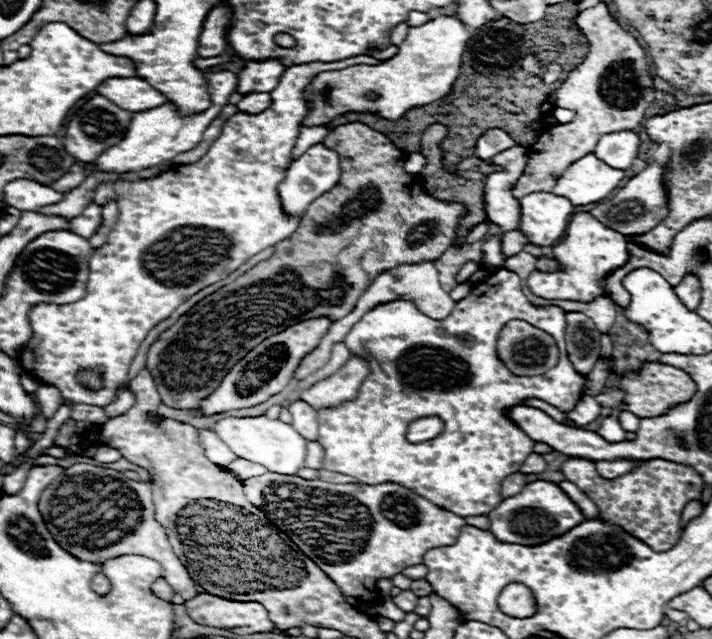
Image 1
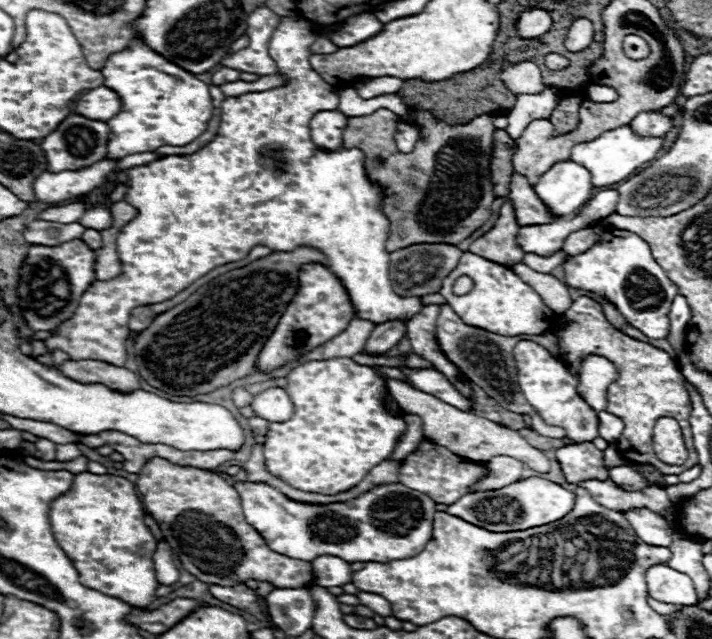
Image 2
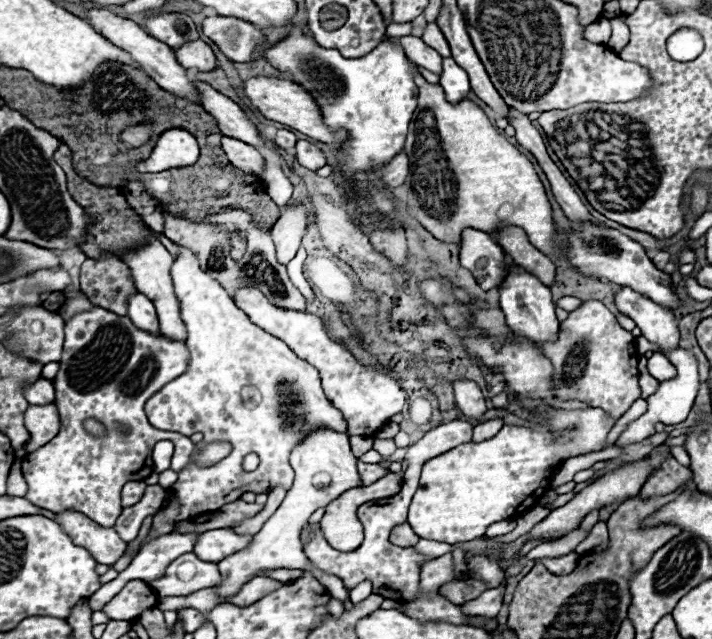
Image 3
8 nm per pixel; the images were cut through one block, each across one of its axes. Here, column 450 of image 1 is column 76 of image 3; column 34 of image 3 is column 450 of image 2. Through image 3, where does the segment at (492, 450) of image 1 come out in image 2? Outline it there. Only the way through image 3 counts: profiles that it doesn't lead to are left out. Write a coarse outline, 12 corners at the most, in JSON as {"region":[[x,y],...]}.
{"region":[[426,438],[398,480],[454,504],[482,476],[480,464]]}

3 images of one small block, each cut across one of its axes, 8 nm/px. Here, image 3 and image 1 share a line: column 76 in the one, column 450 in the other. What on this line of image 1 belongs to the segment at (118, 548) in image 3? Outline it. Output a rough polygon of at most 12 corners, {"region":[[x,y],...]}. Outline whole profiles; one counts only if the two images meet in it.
{"region":[[268,472],[244,492],[342,596],[454,544],[464,518],[398,484]]}

